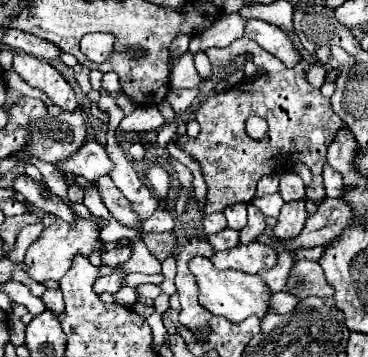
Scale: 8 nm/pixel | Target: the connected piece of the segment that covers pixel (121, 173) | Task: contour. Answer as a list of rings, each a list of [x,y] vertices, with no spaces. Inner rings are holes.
[[[102,93],[102,95],[100,95],[98,107],[108,107],[108,115],[110,115],[108,133],[106,133],[106,153],[108,153],[108,157],[112,159],[114,169],[112,169],[108,175],[112,177],[114,185],[116,185],[116,187],[126,195],[126,199],[132,203],[132,209],[142,217],[142,220],[146,220],[160,207],[160,203],[158,203],[156,191],[154,191],[154,189],[148,189],[148,187],[138,179],[138,175],[136,175],[132,163],[126,159],[126,153],[124,153],[124,149],[120,147],[120,143],[118,143],[118,139],[116,139],[120,121],[124,119],[124,111],[116,105],[116,101],[114,101],[108,93]]]

